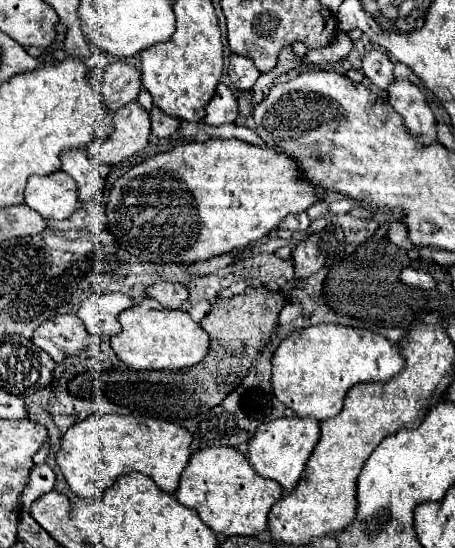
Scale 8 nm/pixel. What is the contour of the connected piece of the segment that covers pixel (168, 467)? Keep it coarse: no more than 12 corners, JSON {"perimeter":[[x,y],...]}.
{"perimeter":[[88,416],[56,460],[80,498],[142,472],[174,494],[190,432],[174,422]]}

